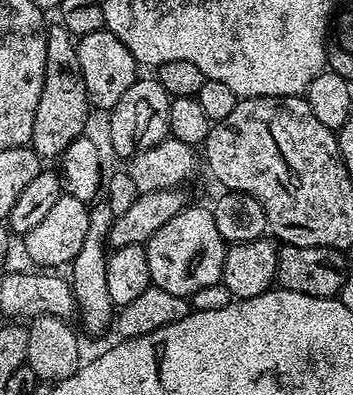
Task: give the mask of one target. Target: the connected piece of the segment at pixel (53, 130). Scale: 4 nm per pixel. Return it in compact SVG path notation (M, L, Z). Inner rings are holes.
M58 22L47 25L46 34L46 74L42 82L42 98L38 98L38 114L34 114L34 126L32 127L32 139L30 147L38 153L41 161L55 161L64 155L66 146L77 140L79 136L85 135L88 124L88 112L90 105L86 86L82 78L82 66L78 66L78 54L76 53L76 40Z

